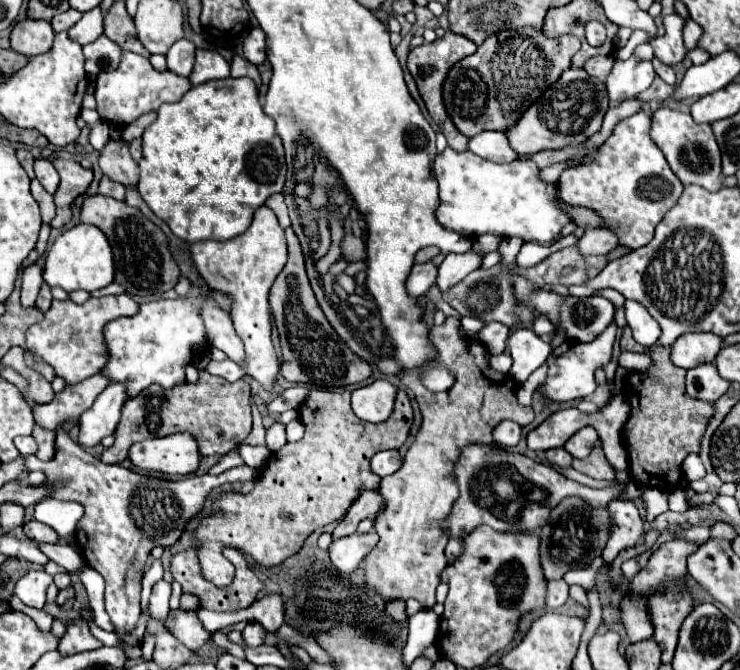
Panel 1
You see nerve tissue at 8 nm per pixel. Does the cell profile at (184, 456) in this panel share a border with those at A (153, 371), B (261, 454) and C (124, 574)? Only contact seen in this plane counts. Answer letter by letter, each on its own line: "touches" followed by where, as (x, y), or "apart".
A: apart
B: apart
C: touches (174, 477)

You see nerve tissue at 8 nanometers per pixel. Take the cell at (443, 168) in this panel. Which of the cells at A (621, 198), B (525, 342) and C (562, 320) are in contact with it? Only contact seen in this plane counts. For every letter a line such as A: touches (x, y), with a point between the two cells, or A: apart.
A: touches (561, 194)
B: apart
C: touches (515, 236)

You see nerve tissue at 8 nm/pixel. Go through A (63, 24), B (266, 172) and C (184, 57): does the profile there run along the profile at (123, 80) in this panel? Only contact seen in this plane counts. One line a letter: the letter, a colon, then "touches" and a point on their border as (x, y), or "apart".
A: apart
B: touches (174, 101)
C: touches (176, 73)

